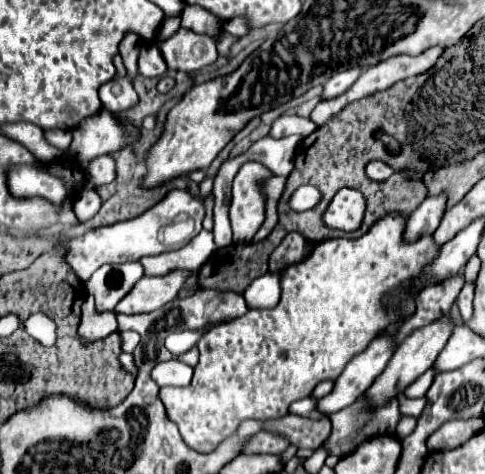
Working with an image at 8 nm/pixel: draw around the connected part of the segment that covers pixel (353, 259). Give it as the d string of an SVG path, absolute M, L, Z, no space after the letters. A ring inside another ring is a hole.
M391 211L385 215L385 219L373 223L373 227L359 239L339 237L321 241L305 261L287 267L281 279L281 301L273 309L247 311L245 315L213 327L203 335L203 339L197 343L199 363L193 369L195 373L191 385L163 387L159 393L167 409L167 417L177 423L183 441L191 449L211 453L223 439L233 435L243 419L277 419L287 415L289 405L309 397L319 381L337 379L345 365L355 355L365 351L369 341L375 339L379 331L399 319L415 315L413 295L399 299L393 307L389 307L385 301L391 291L407 289L413 281L417 281L417 277L423 275L421 271L435 259L439 245L435 245L431 235L419 241L405 241L405 223L407 215Z

